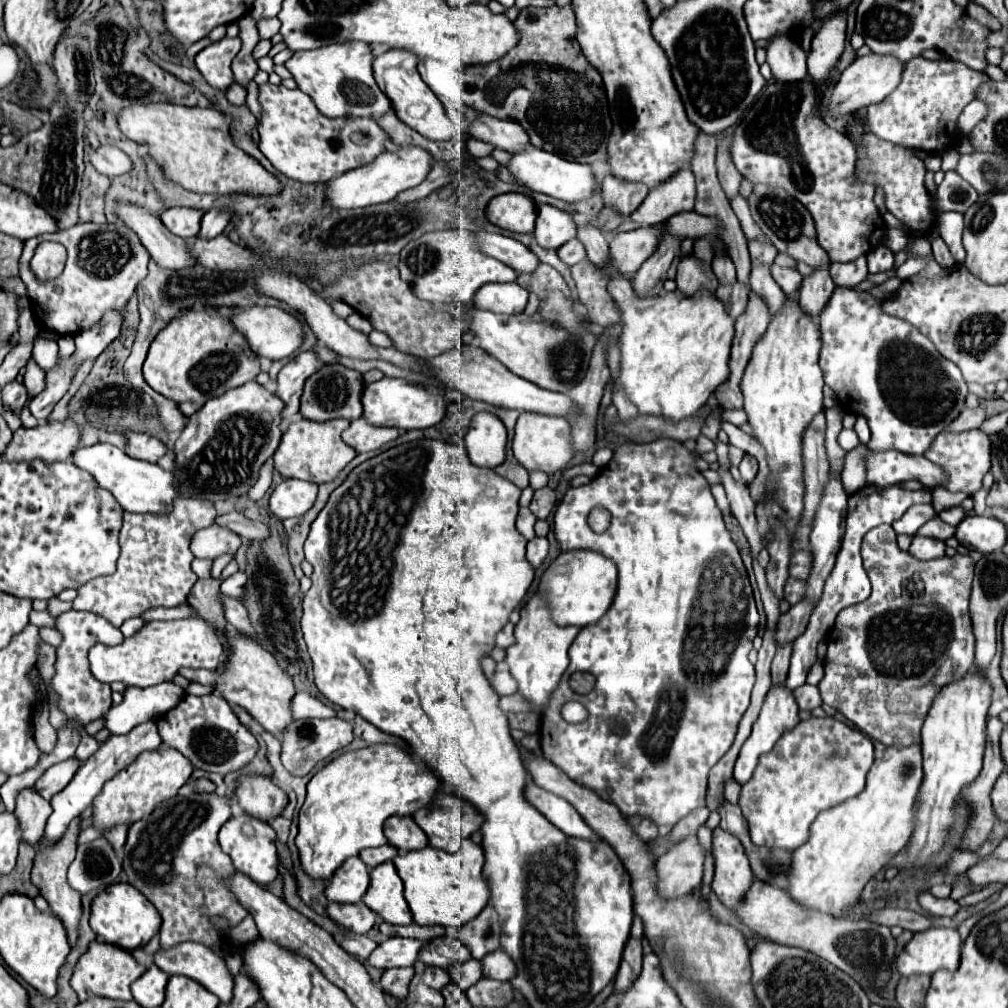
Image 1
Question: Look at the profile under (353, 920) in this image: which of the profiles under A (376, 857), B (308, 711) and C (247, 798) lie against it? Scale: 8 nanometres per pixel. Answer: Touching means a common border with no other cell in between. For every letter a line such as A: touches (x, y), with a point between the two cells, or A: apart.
A: apart
B: apart
C: apart

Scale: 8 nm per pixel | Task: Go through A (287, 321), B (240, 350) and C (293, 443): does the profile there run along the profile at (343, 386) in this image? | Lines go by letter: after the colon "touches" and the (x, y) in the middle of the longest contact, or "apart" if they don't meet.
A: apart
B: apart
C: touches (324, 421)

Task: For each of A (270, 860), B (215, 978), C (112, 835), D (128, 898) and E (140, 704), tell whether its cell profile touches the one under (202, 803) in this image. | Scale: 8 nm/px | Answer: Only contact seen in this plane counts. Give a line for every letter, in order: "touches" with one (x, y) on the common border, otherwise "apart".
A: touches (222, 848)
B: touches (185, 941)
C: touches (126, 840)
D: touches (150, 903)
E: apart

